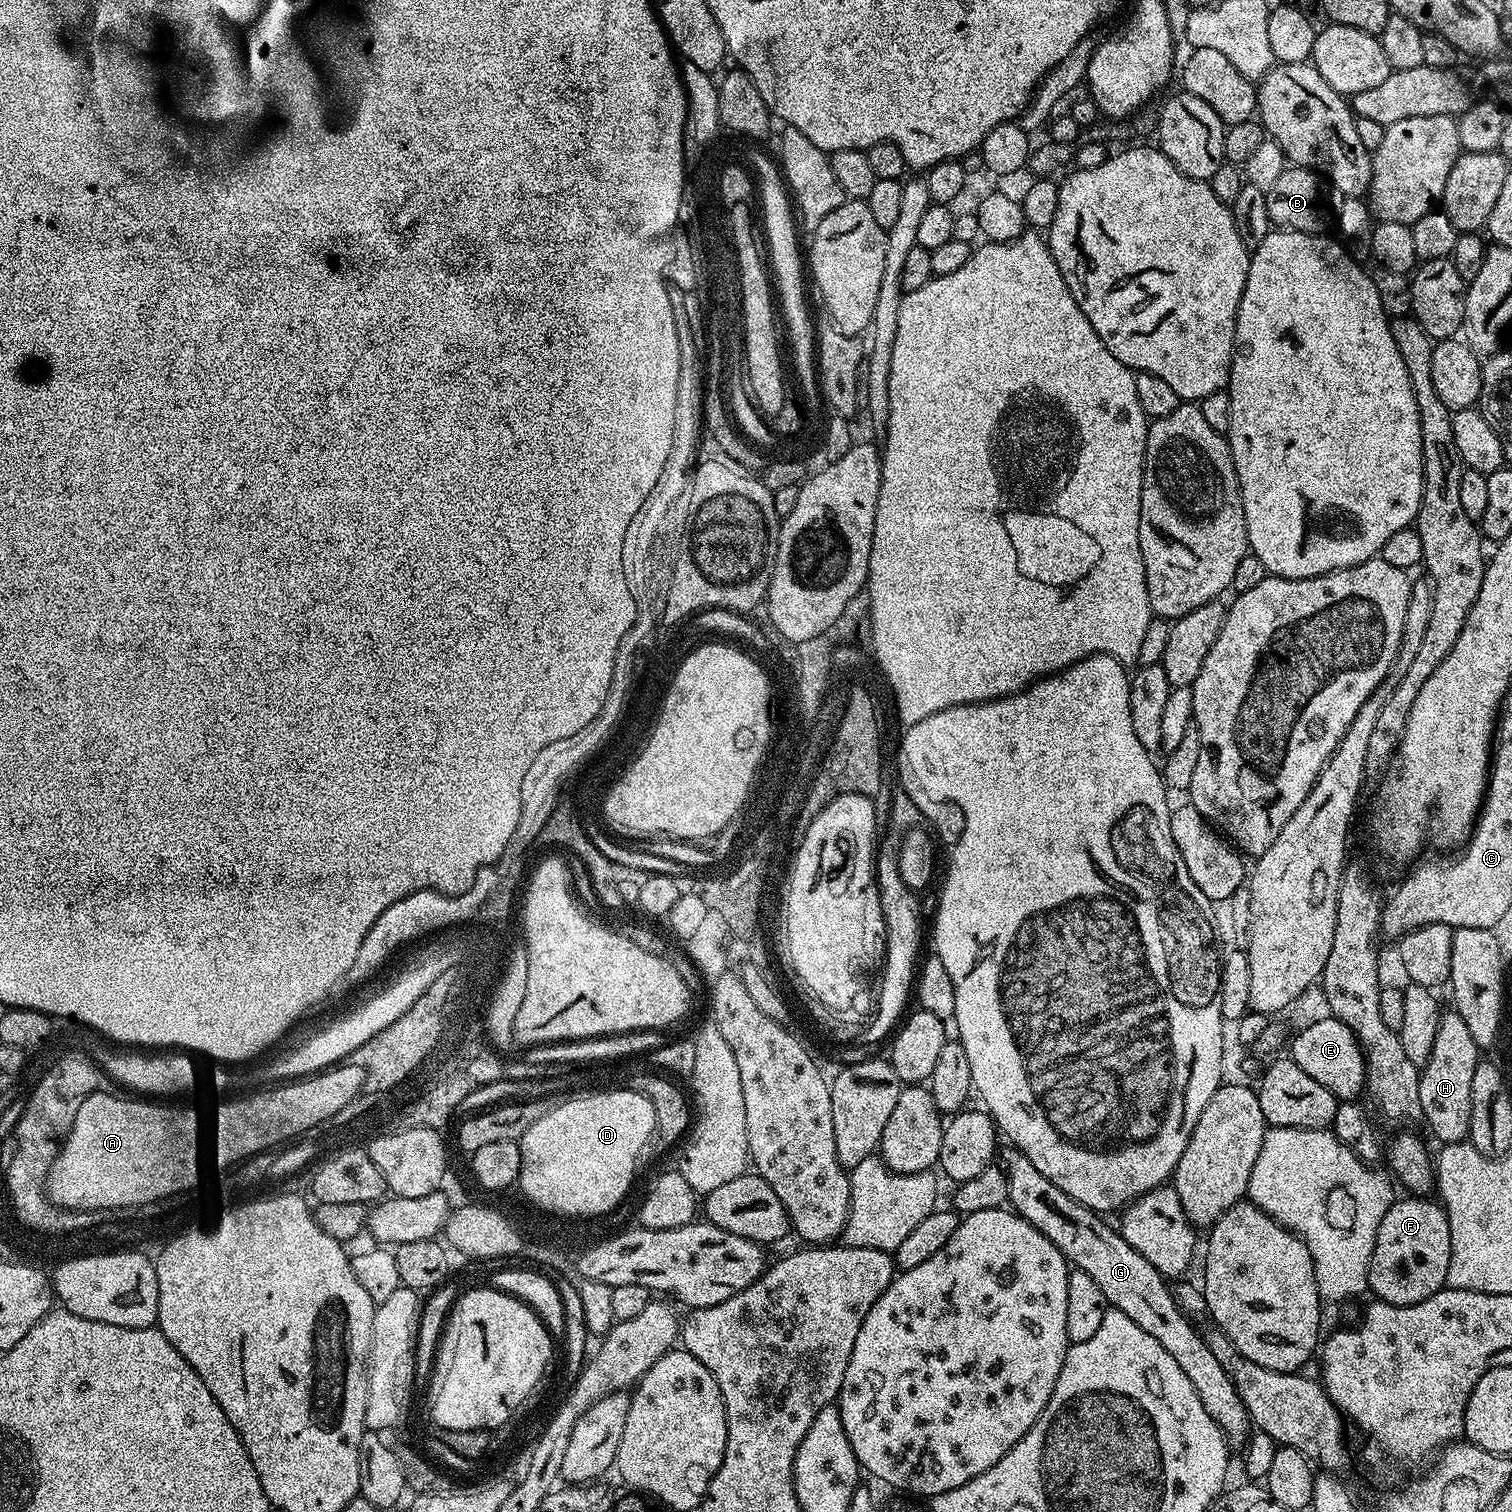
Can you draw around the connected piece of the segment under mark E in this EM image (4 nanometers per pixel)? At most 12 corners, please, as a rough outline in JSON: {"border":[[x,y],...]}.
{"border":[[1335,1016],[1297,1031],[1290,1059],[1337,1101],[1365,1091],[1364,1052]]}

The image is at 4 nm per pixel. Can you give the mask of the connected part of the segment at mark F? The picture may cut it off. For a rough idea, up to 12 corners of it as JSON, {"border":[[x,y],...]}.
{"border":[[1393,1199],[1368,1271],[1371,1295],[1417,1304],[1447,1285],[1443,1203]]}

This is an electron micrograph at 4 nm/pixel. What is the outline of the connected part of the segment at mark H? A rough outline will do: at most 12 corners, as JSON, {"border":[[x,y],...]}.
{"border":[[1455,1010],[1420,1068],[1423,1123],[1441,1145],[1470,1130],[1482,1049]]}

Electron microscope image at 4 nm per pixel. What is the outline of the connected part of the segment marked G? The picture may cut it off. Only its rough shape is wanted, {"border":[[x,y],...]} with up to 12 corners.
{"border":[[1005,1147],[1011,1211],[1186,1370],[1229,1445],[1254,1425],[1169,1281]]}

